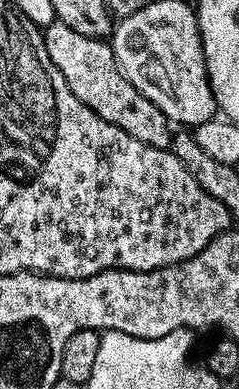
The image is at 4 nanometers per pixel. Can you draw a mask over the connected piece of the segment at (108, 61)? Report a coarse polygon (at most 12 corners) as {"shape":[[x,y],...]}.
{"shape":[[57,21],[48,57],[68,89],[144,145],[172,124],[120,73],[106,39]]}

